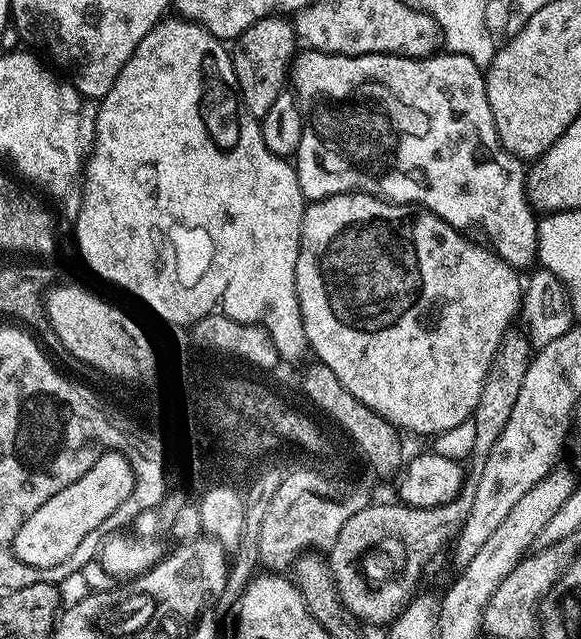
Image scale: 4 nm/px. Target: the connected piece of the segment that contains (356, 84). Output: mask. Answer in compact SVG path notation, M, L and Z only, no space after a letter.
M304 48L293 57L292 65L290 67L290 90L294 95L297 104L300 105L300 114L304 117L304 125L306 129L302 132L302 140L300 147L296 149L294 155L296 167L296 175L298 176L298 184L302 188L305 199L317 202L323 198L329 198L335 194L374 194L381 198L386 198L390 202L399 202L401 204L419 204L423 209L431 210L432 213L437 214L444 222L450 223L451 226L456 227L457 230L467 231L467 226L481 226L482 229L488 233L487 241L490 243L491 249L495 250L497 254L505 259L509 265L515 268L522 268L522 266L531 267L537 261L536 257L536 223L538 221L537 215L534 213L531 206L528 204L526 197L526 166L519 158L515 158L513 154L508 153L496 138L496 129L494 128L494 116L490 112L490 100L486 96L486 84L484 83L485 71L474 64L474 60L470 60L461 54L454 54L451 52L437 52L426 58L406 58L403 54L360 54L356 58L351 58L345 54L324 54L320 50L313 50L311 48Z

